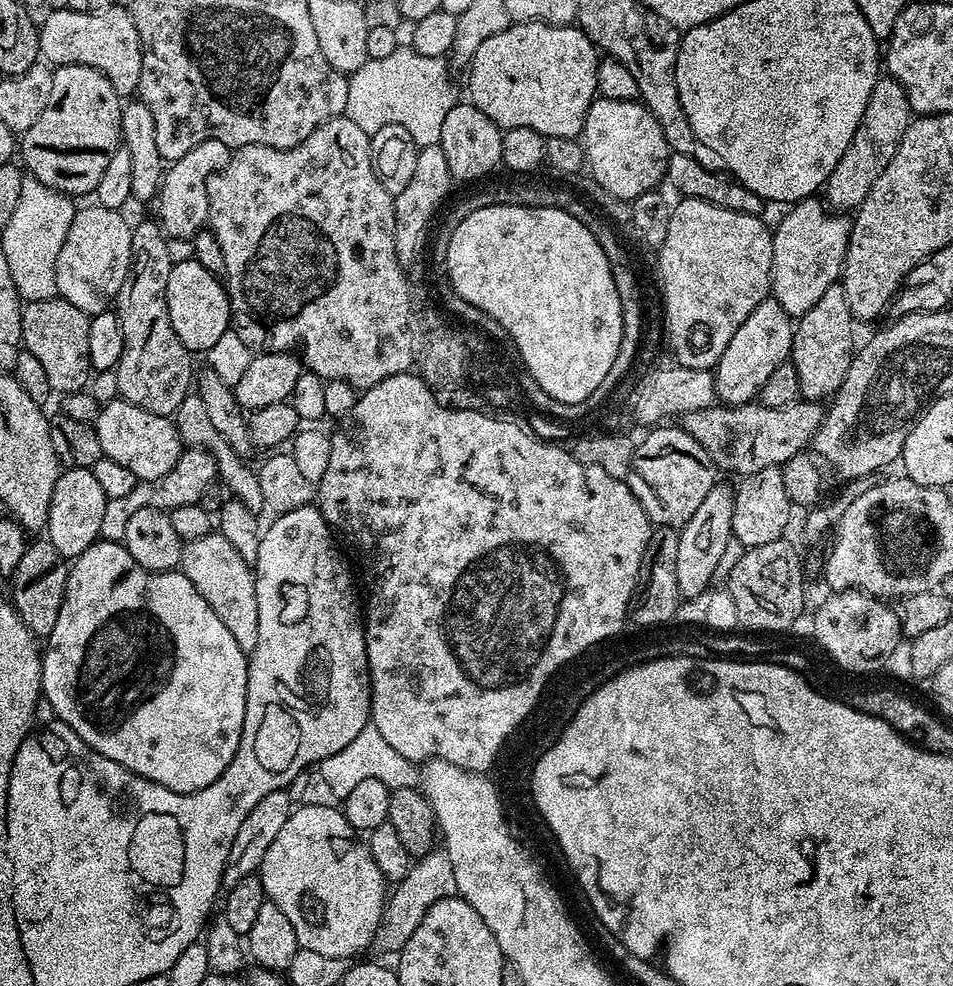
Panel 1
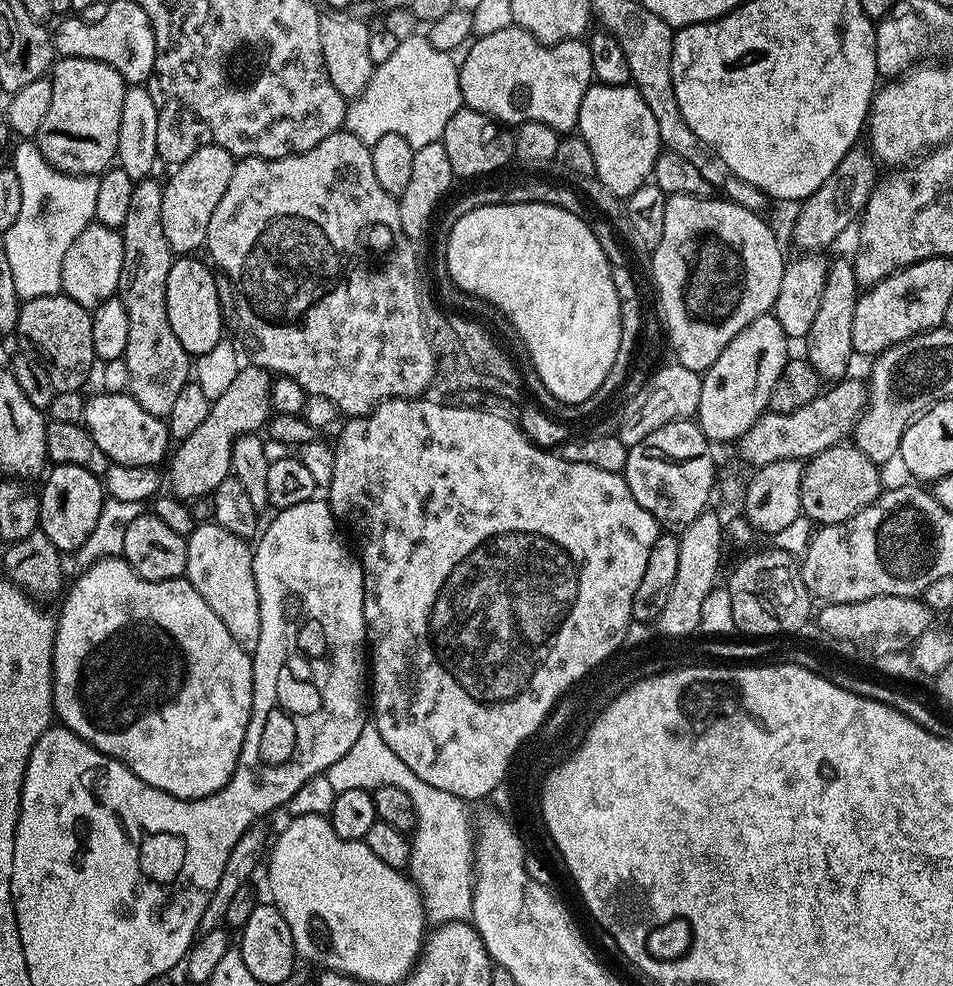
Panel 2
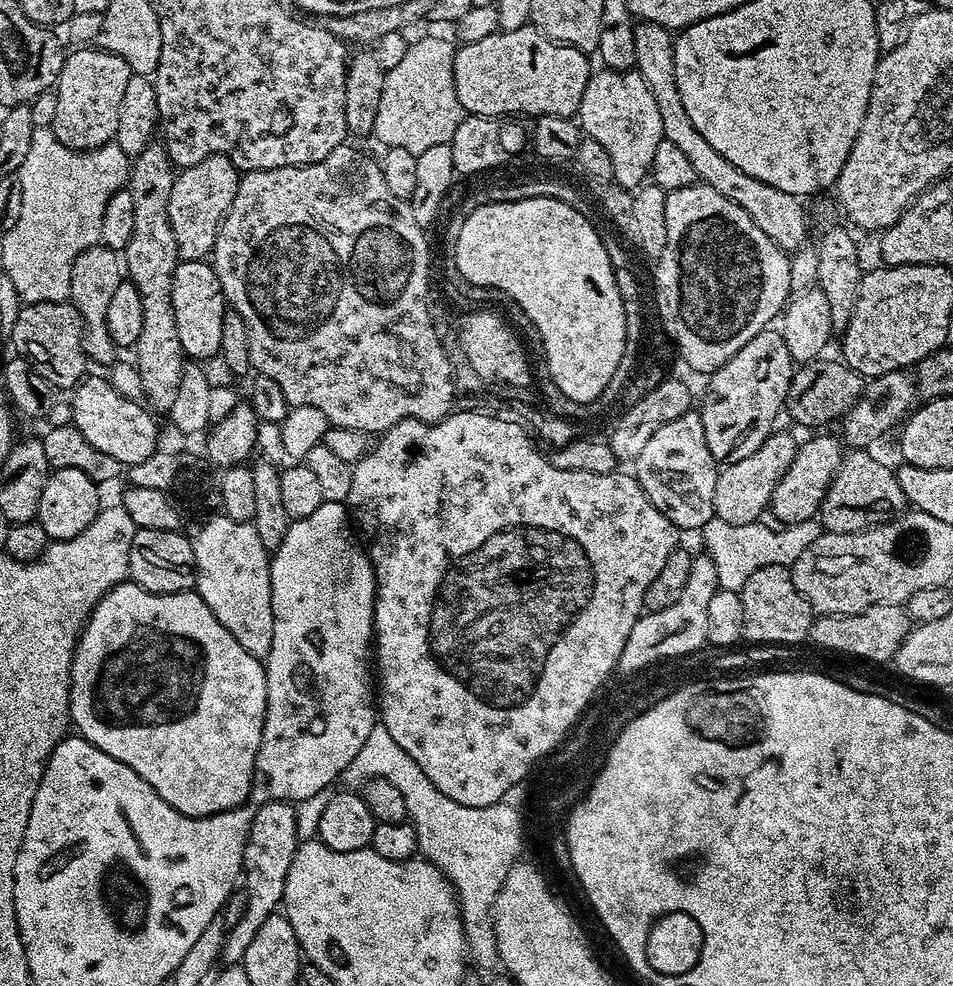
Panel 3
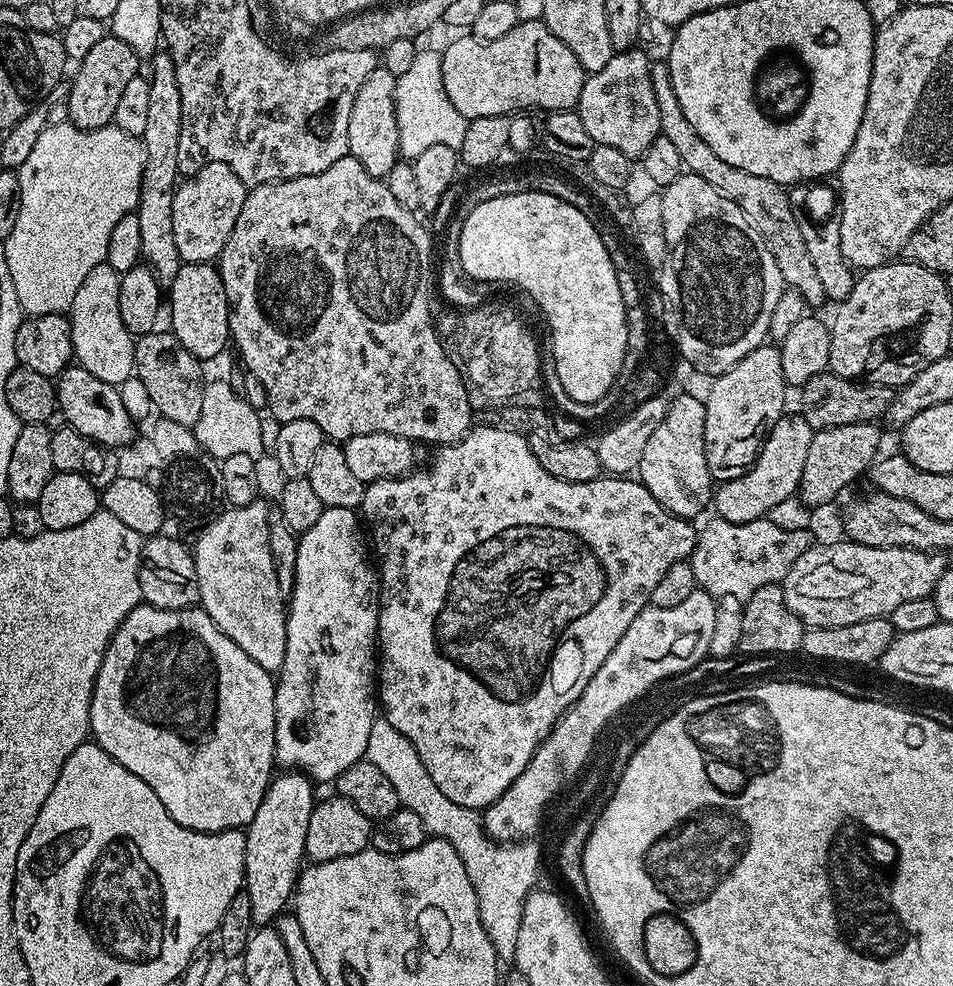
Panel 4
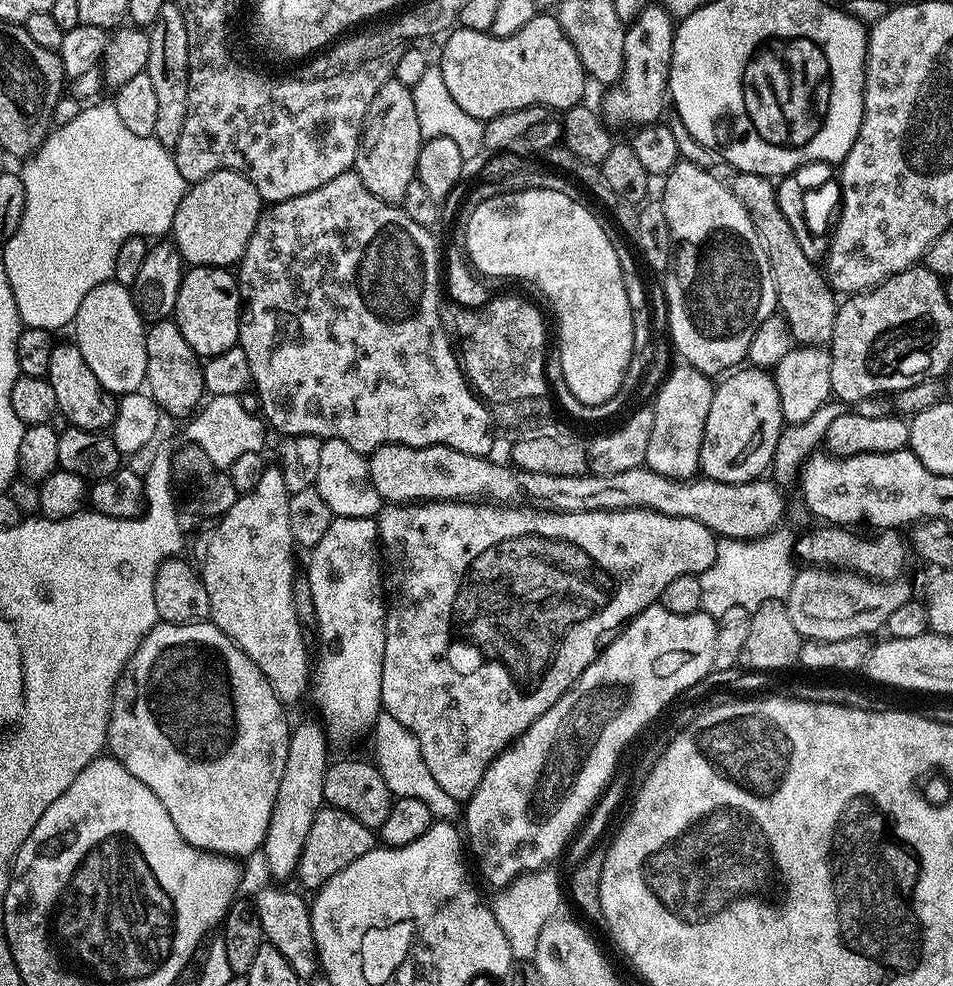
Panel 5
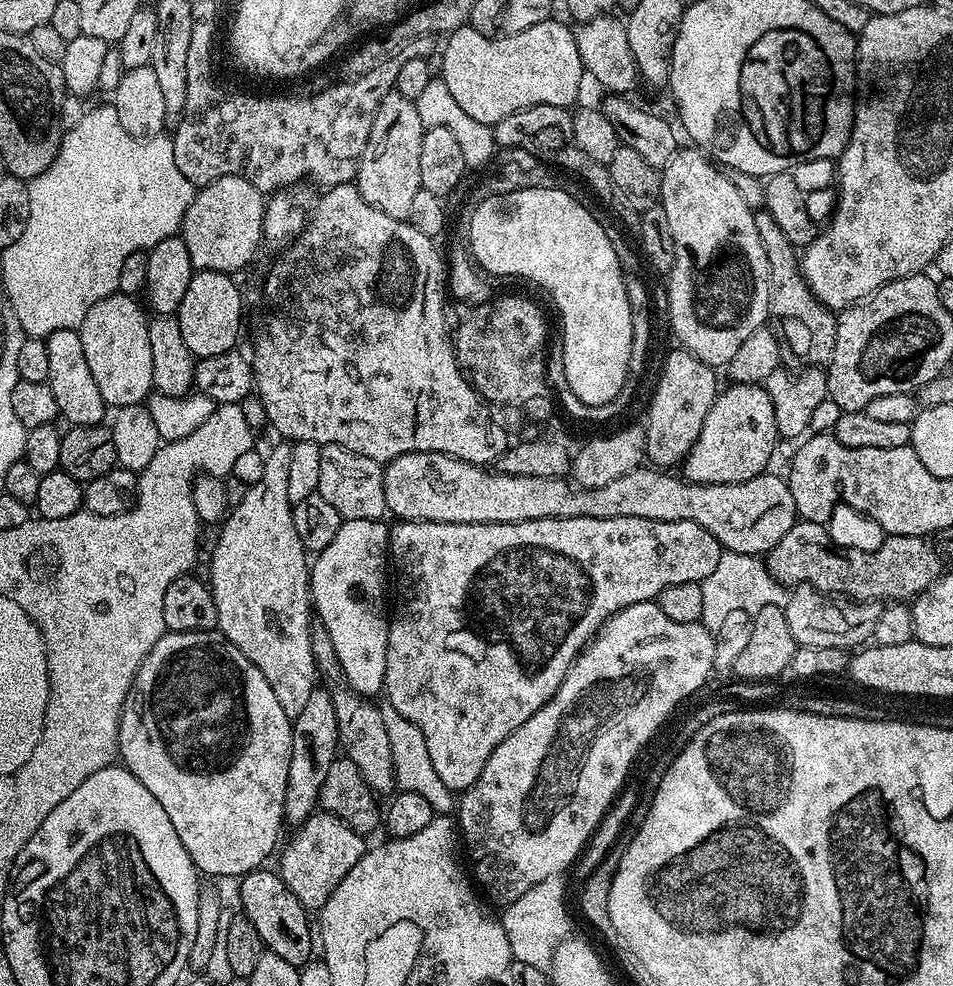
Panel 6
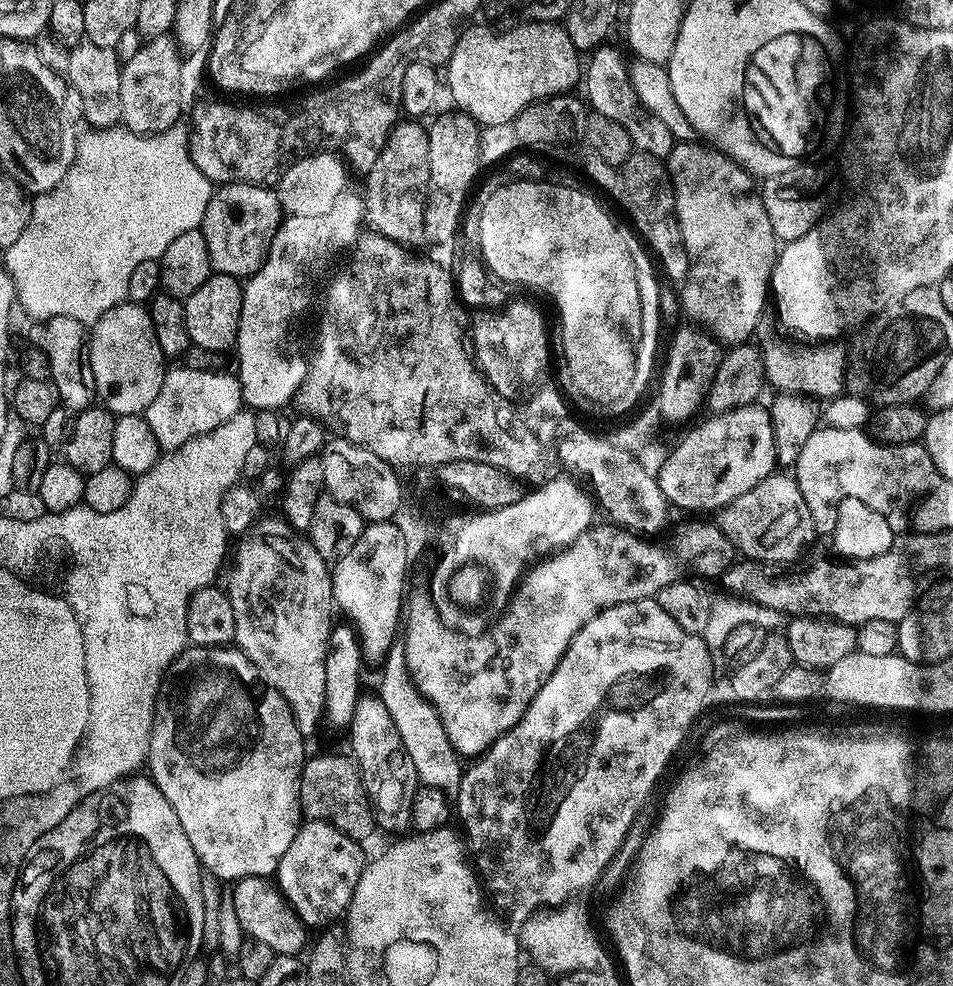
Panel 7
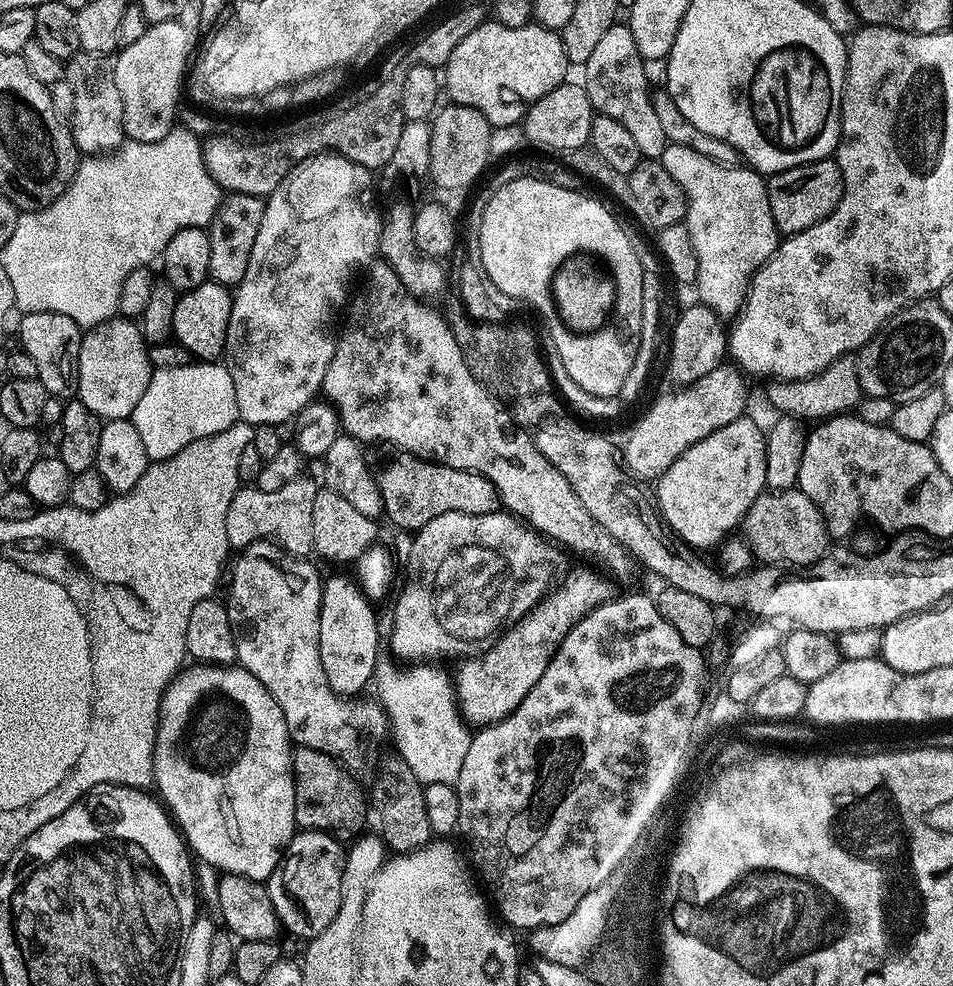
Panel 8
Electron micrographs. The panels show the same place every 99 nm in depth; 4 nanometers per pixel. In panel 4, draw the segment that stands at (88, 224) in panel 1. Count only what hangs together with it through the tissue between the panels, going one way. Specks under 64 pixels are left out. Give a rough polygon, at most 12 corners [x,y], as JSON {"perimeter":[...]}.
{"perimeter":[[99,264],[70,309],[72,354],[124,386],[136,340],[118,310],[121,273]]}

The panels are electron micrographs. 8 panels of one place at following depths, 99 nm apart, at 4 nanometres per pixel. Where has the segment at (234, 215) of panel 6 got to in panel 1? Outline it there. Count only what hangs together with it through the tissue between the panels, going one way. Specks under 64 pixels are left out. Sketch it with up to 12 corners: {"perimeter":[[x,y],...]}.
{"perimeter":[[198,142],[167,165],[159,223],[192,240],[208,223],[208,179],[230,149]]}

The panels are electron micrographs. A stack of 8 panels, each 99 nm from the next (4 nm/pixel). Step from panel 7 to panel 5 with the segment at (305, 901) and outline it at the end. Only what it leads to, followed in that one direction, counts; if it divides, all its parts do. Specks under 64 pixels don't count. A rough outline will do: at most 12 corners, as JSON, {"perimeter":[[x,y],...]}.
{"perimeter":[[321,808],[295,879],[322,887],[377,847],[373,829]]}

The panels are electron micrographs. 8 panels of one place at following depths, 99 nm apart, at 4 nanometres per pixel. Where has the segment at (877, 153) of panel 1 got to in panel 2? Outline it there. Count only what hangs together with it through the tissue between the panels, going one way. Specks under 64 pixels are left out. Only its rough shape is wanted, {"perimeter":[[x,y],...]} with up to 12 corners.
{"perimeter":[[851,148],[799,205],[792,240],[805,253],[830,247],[861,219],[878,161]]}

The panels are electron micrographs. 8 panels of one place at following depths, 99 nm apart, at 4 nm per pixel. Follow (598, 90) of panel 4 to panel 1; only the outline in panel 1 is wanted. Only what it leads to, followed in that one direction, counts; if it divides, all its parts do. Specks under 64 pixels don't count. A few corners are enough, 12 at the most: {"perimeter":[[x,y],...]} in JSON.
{"perimeter":[[593,100],[582,147],[616,199],[668,175],[662,126],[636,100]]}

